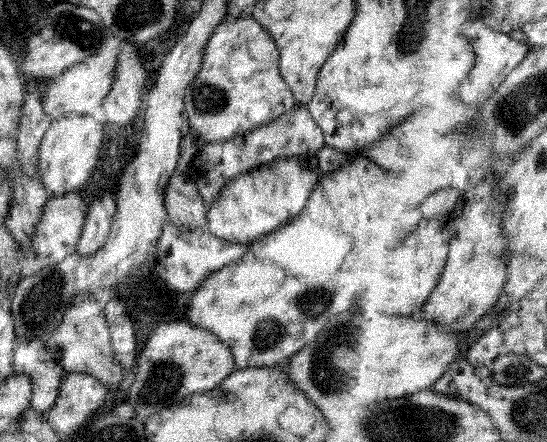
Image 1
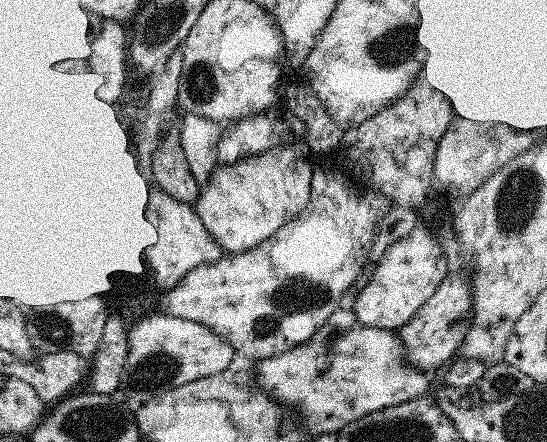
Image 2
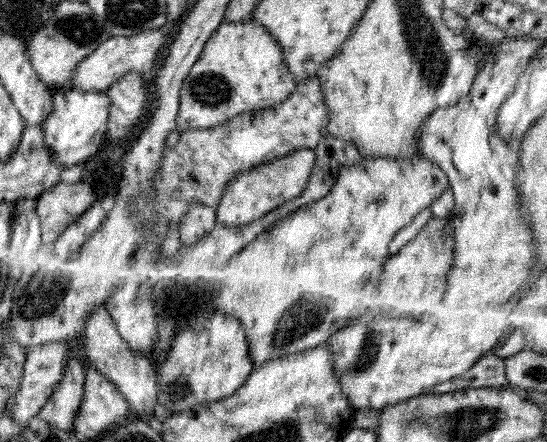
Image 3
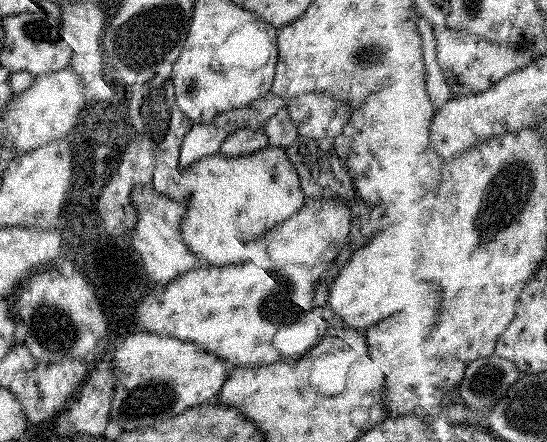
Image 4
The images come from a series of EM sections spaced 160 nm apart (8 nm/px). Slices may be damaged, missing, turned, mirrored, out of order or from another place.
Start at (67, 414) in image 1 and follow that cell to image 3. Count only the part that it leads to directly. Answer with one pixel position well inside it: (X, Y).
(104, 407)

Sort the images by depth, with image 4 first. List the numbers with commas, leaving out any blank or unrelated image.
4, 2, 1, 3

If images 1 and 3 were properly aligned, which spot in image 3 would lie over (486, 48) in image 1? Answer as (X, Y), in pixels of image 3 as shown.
(481, 51)

